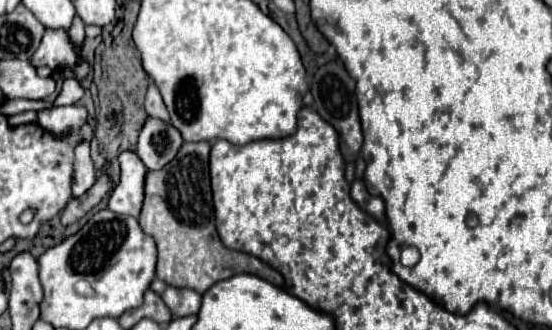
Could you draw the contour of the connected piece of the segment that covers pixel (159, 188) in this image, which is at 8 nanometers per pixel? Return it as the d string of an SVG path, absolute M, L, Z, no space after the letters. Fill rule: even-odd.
M184 143L172 163L160 171L150 171L146 175L146 199L138 221L142 231L152 235L158 245L158 279L172 287L188 287L204 293L210 289L210 285L214 285L214 281L222 281L238 273L254 273L256 277L282 287L282 275L268 263L248 253L232 253L224 249L214 227L208 157L210 143Z

